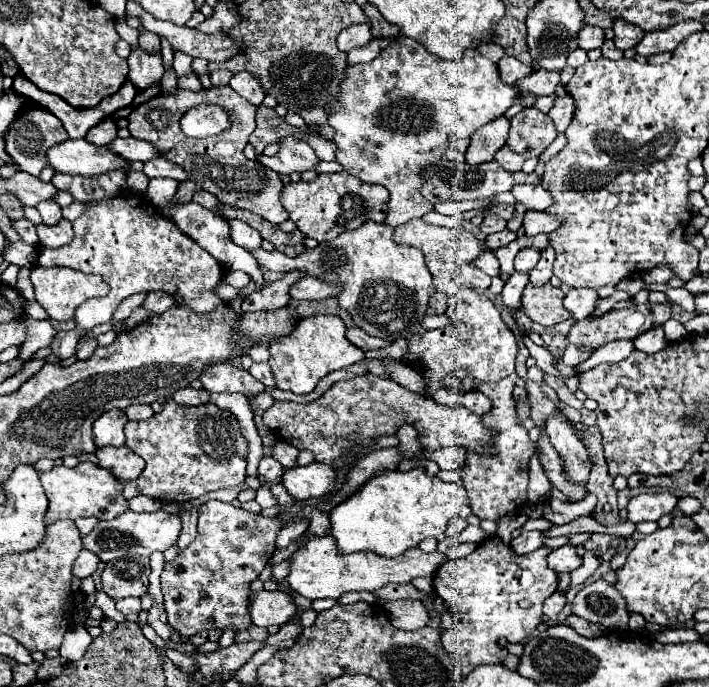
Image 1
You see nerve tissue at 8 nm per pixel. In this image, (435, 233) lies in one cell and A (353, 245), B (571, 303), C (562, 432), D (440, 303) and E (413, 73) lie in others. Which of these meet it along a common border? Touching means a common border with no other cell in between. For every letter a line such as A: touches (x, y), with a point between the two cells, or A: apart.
A: touches (421, 251)
B: apart
C: apart
D: touches (440, 292)
E: touches (408, 219)

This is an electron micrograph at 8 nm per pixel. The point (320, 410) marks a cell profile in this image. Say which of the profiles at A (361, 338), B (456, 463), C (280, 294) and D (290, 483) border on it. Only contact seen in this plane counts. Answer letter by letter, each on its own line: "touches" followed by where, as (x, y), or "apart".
A: apart
B: touches (448, 447)
C: apart
D: touches (325, 463)

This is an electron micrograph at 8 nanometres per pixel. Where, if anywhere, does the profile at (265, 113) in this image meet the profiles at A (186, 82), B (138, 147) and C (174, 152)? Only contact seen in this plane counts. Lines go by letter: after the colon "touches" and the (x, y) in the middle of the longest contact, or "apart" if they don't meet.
A: apart
B: apart
C: touches (255, 124)

